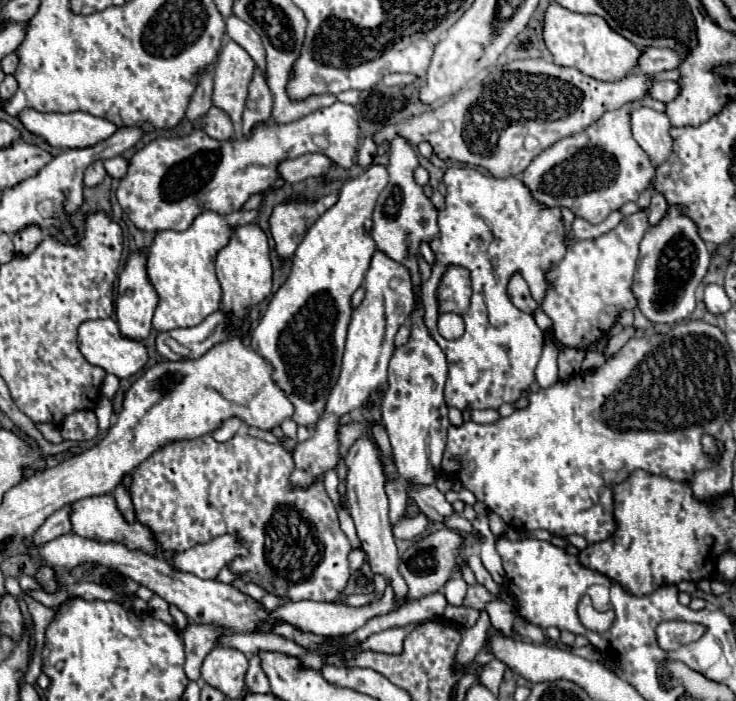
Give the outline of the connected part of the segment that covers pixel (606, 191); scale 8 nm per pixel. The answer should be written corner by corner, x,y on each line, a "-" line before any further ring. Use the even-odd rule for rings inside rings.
653,98
635,100
617,110
607,110
599,122
587,126
583,132
563,138
543,150
523,172
523,182
531,188
531,194
547,206
567,206
575,216
589,220
591,224
603,222
613,210
619,210
625,202
637,200
641,190
649,184
655,168
649,156
635,142
631,134
631,112
641,106
657,106
665,110
665,104
-
575,160
577,160
577,196
575,196

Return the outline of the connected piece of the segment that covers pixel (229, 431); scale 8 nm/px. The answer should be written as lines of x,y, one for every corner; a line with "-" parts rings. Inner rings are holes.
237,416
227,418
227,420
213,432
215,440
219,440
219,442
227,442
233,434
237,434
237,430
241,430
241,424
243,424
243,422
241,422

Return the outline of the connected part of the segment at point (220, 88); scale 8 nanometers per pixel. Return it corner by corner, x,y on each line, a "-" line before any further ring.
233,40
219,52
215,64
215,90
213,104
223,108
233,124
241,124
241,114
247,100
247,84
255,72
253,58

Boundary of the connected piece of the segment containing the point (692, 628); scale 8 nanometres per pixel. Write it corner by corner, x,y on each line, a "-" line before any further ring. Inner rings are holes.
673,620
673,622
663,622
657,628
657,638
659,638
659,646
663,650
677,650
683,644
695,642
705,634
705,626
703,624
693,624
693,622
681,622
681,620

